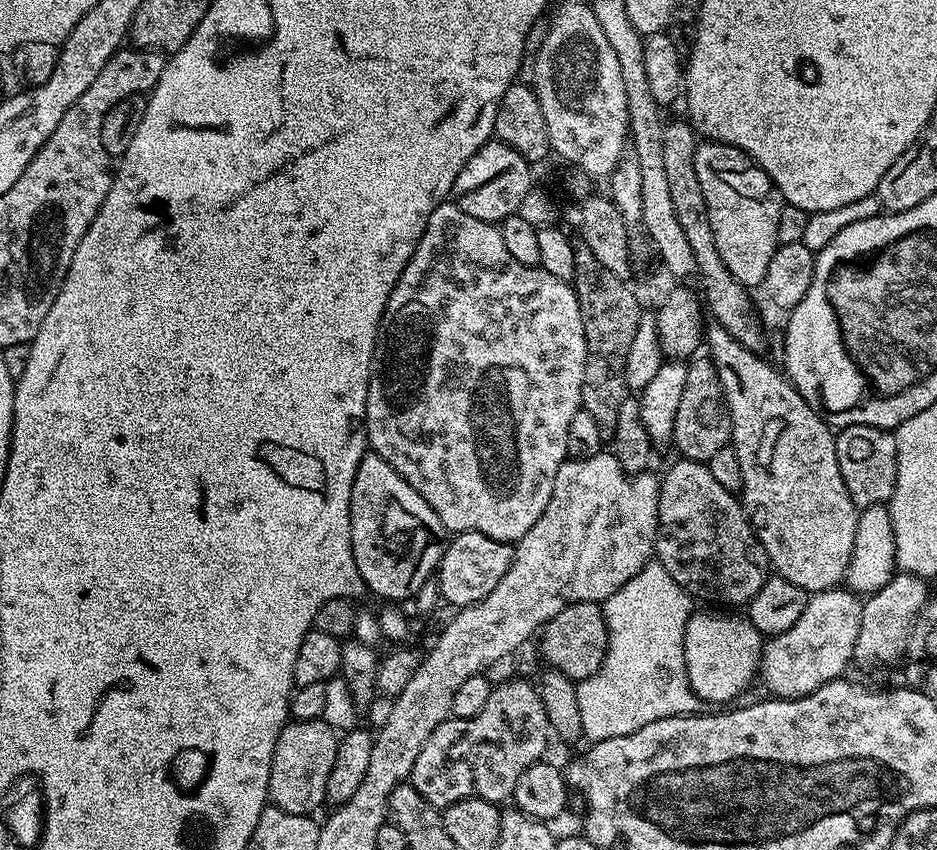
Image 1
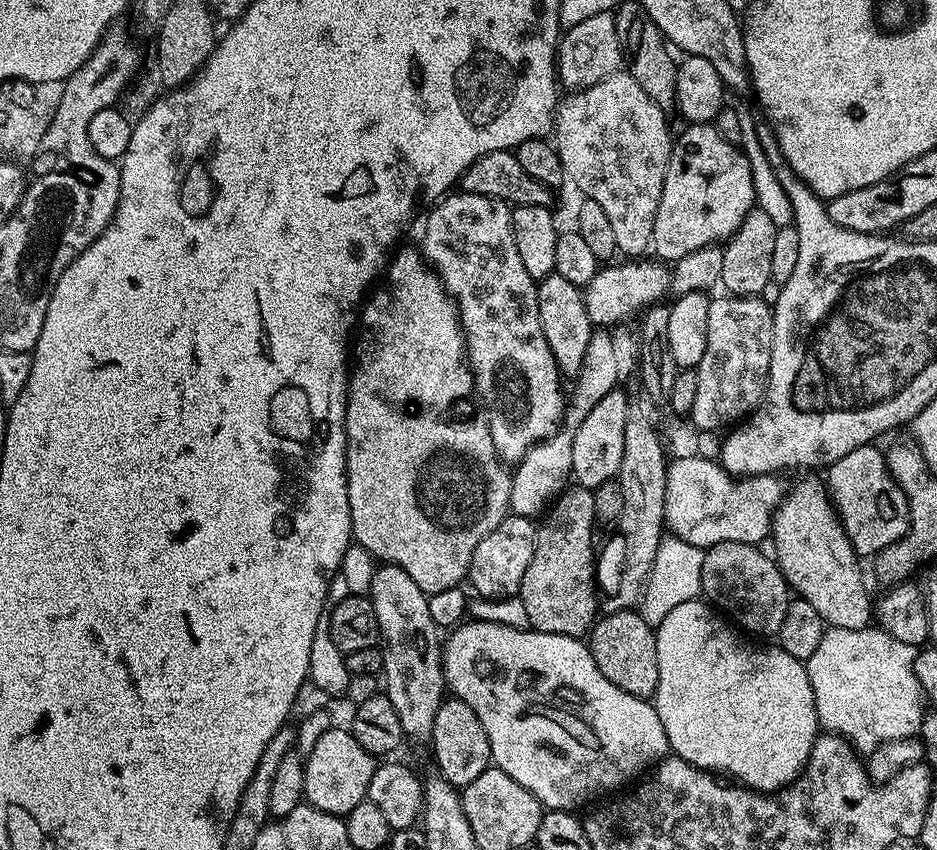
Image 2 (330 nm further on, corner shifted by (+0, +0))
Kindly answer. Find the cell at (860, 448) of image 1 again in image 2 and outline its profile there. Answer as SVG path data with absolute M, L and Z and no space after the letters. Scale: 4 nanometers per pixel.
M875 443L858 446L826 469L828 495L850 538L850 546L860 558L875 557L884 548L897 544L908 535L910 523L908 496L890 474L887 455L876 447Z

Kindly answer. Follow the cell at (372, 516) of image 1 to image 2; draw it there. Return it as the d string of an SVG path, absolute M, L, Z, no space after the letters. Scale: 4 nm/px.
M381 563L377 567L367 595L378 614L379 647L384 654L382 684L390 698L390 706L398 713L405 737L431 741L434 714L446 699L444 666L442 663L442 636L434 618L430 618L429 593L423 592L396 564Z

